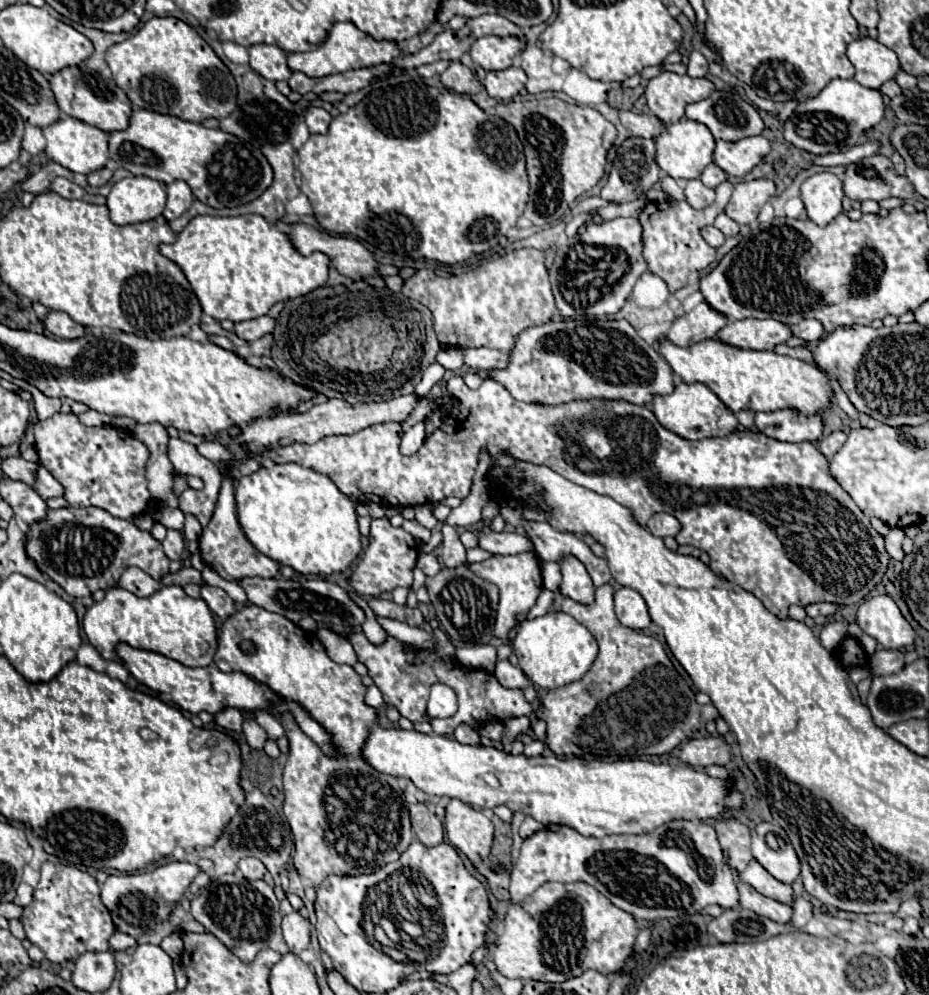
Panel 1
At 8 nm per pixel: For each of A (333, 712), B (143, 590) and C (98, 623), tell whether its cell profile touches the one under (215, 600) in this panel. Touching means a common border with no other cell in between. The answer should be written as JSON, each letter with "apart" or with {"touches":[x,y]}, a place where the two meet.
{"A":{"touches":[230,614]},"B":"apart","C":{"touches":[208,607]}}

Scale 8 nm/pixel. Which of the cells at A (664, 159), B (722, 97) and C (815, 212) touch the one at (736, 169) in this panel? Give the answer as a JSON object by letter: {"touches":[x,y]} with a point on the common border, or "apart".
{"A":{"touches":[713,150]},"B":{"touches":[739,139]},"C":"apart"}

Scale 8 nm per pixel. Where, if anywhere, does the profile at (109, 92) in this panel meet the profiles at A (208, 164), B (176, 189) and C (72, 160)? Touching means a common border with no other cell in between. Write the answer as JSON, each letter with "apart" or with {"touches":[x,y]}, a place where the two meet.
{"A":{"touches":[126,126]},"B":"apart","C":{"touches":[87,123]}}

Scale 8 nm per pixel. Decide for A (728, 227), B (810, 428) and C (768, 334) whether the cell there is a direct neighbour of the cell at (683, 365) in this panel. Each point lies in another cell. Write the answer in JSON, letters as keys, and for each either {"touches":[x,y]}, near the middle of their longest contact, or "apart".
{"A":"apart","B":{"touches":[791,410]},"C":{"touches":[741,347]}}

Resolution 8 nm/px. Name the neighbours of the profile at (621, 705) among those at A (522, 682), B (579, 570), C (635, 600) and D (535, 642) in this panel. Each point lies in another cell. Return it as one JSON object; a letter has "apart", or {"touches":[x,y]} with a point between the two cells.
{"A":"apart","B":{"touches":[580,602]},"C":{"touches":[617,615]},"D":{"touches":[596,643]}}

